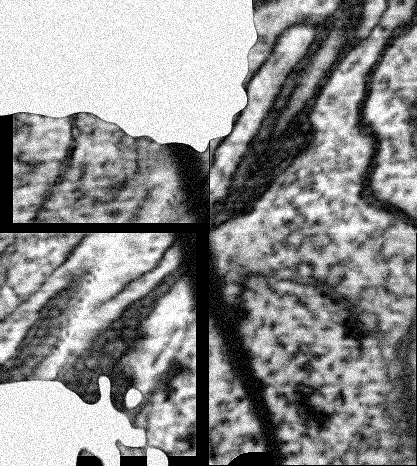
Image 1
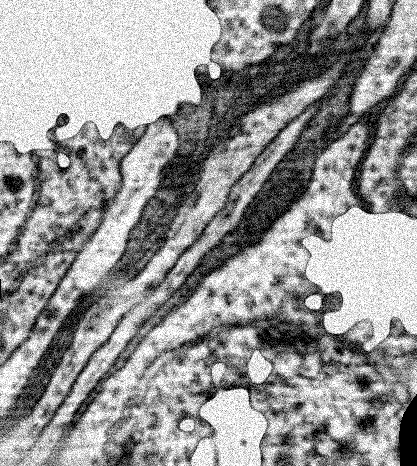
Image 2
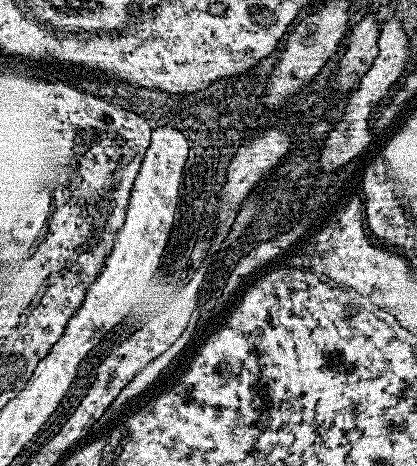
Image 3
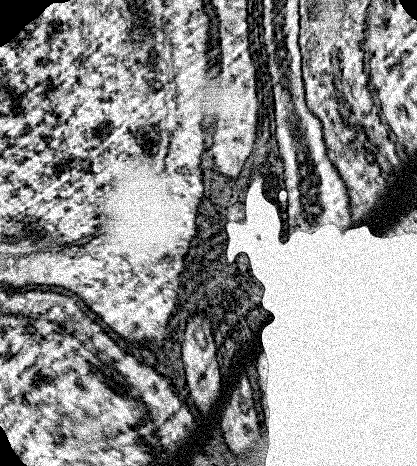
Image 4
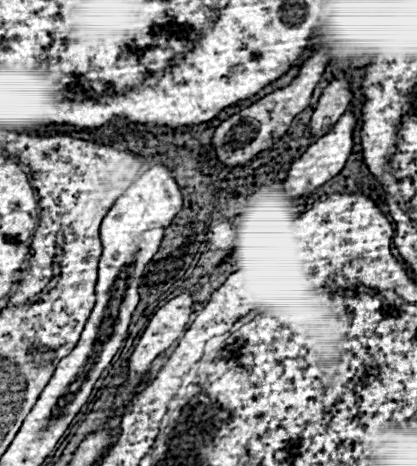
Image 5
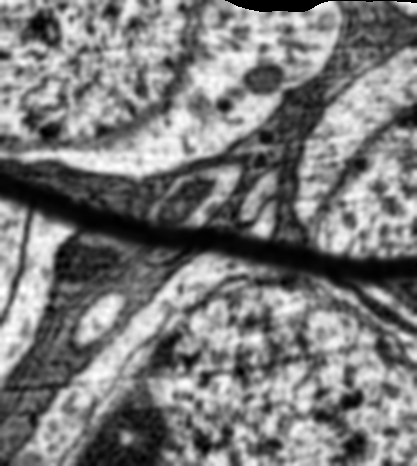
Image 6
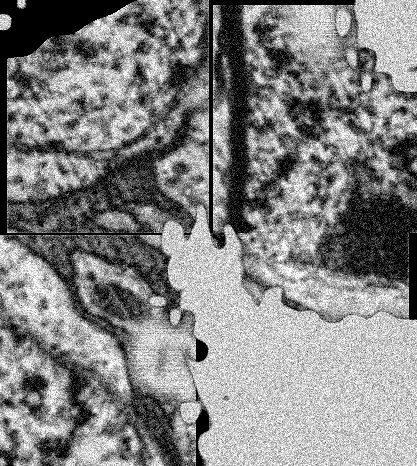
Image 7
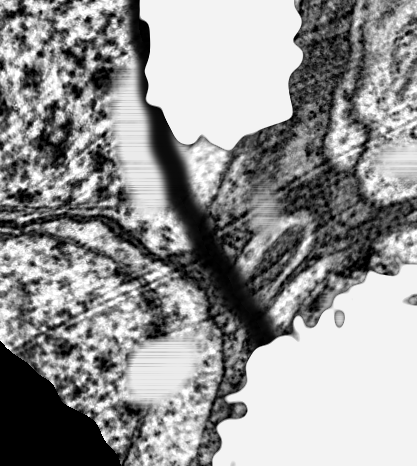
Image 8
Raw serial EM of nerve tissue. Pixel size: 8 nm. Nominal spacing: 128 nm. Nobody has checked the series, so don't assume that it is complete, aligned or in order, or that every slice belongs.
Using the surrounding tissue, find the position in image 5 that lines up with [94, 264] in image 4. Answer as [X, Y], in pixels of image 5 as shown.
[362, 263]

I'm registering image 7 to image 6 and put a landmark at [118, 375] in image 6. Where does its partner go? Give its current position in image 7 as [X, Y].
[301, 277]

